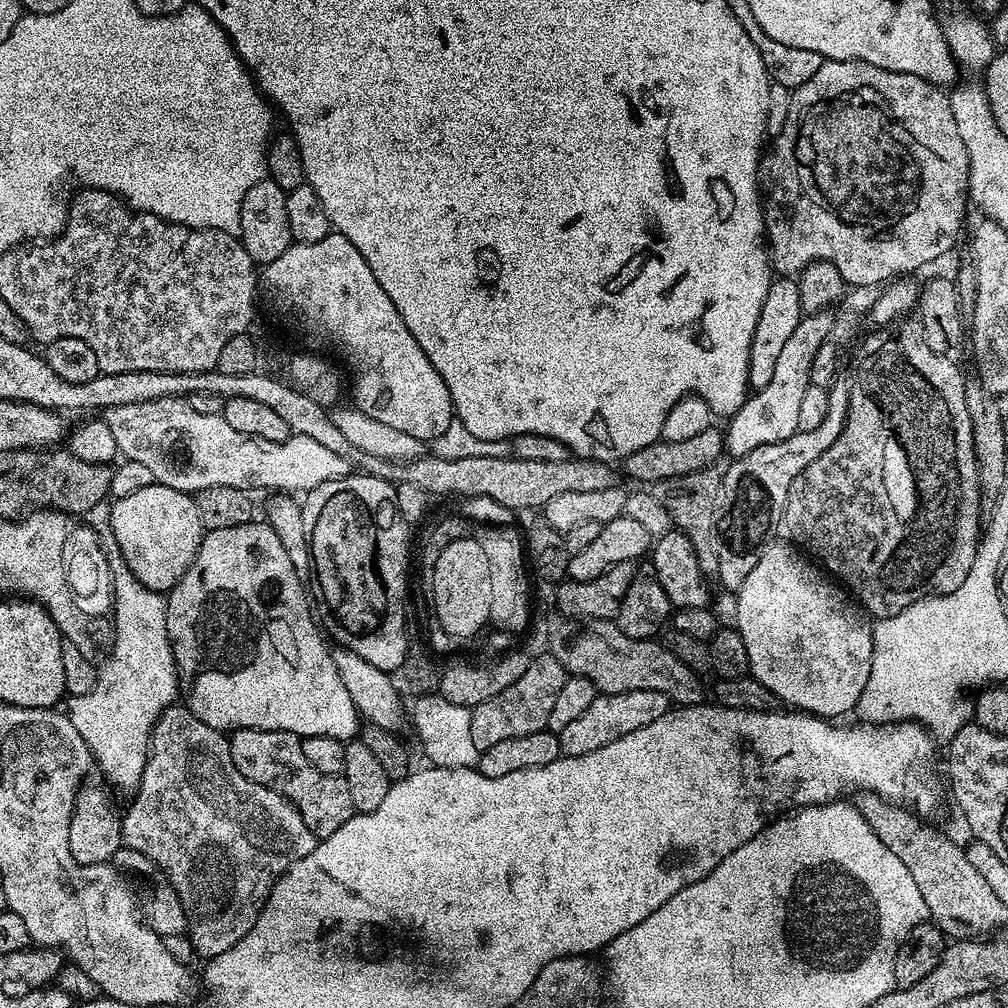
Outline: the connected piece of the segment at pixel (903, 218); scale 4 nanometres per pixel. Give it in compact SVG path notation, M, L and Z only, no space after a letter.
M825 60L824 65L818 70L818 74L814 74L814 78L810 78L810 82L806 82L802 86L798 86L792 93L792 101L789 104L789 116L786 118L785 125L782 130L771 141L770 147L767 149L766 155L762 160L762 184L766 189L766 203L764 204L764 222L766 225L766 244L770 249L770 259L772 267L781 277L792 278L803 272L807 264L813 264L816 260L825 260L834 266L838 266L838 270L842 274L845 285L853 286L884 286L889 282L895 281L897 278L907 277L909 274L916 274L919 268L924 268L927 264L935 262L939 256L944 256L956 244L956 239L960 236L960 231L964 228L964 211L970 208L970 189L968 187L968 170L969 162L966 154L966 142L962 142L962 138L958 135L958 125L954 122L954 110L950 110L950 102L948 96L945 95L937 85L930 83L928 80L918 78L914 74L902 74L901 72L891 72L890 70L882 70L878 66L870 66L864 60Z

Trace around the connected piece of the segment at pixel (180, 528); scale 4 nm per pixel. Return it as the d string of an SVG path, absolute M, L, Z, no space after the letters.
M153 483L120 499L113 499L110 504L110 526L114 530L114 538L118 542L118 550L122 550L122 558L130 568L134 578L155 592L169 593L172 587L190 570L196 552L200 548L202 529L198 518L198 506L189 493L174 490L165 484Z

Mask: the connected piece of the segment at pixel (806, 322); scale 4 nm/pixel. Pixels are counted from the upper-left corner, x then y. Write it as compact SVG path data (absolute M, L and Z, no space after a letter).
M826 311L801 316L794 334L790 334L788 341L782 345L778 362L774 366L774 378L770 378L770 382L766 382L764 388L749 395L743 406L736 411L739 416L764 416L764 412L768 412L768 416L788 416L788 428L792 428L792 420L798 420L796 404L802 403L808 389L814 356L824 340L833 335L832 315L831 311Z

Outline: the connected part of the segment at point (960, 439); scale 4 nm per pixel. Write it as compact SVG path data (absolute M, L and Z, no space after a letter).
M896 322L883 330L872 330L876 332L865 338L864 345L860 348L860 357L856 360L856 373L853 374L852 380L850 379L848 421L844 424L838 442L834 442L834 446L830 446L830 450L826 450L822 458L814 458L814 462L810 462L810 466L806 466L806 470L802 470L798 478L794 478L794 486L790 486L790 494L786 498L782 521L783 531L788 531L792 535L791 543L803 549L813 561L823 565L855 597L869 617L876 620L885 620L894 614L902 614L906 606L928 596L945 596L958 590L958 586L966 582L966 574L970 574L974 566L976 546L980 543L982 535L979 466L976 464L974 434L966 408L966 376L960 373L955 359L934 354L934 350L926 346L924 333L919 327L911 328L904 323L908 322Z

